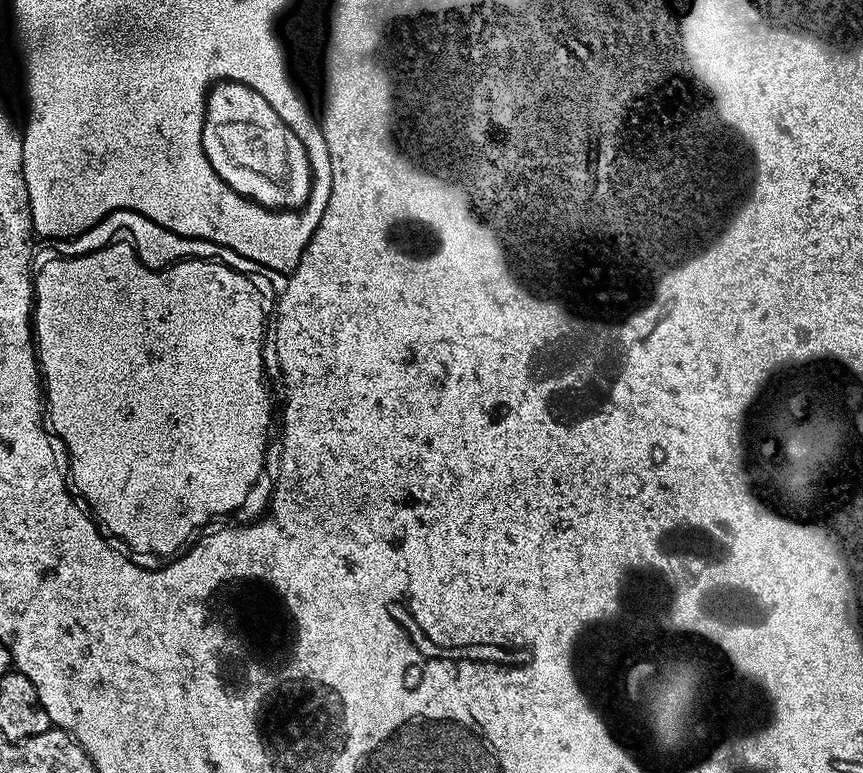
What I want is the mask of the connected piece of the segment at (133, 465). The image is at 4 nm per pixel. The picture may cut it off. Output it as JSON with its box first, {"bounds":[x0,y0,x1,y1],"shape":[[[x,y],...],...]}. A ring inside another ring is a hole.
{"bounds":[34,208,280,558],"shape":[[[122,208],[122,224],[132,230],[140,230],[140,248],[146,260],[138,262],[138,256],[134,256],[126,246],[116,246],[88,256],[92,254],[91,248],[104,244],[116,232],[120,226],[120,212],[106,214],[101,222],[71,237],[68,240],[72,244],[70,251],[84,252],[88,249],[88,252],[71,256],[71,260],[56,261],[50,274],[34,280],[34,343],[42,373],[42,388],[46,393],[46,420],[55,439],[68,447],[68,460],[72,463],[70,480],[75,491],[84,495],[83,503],[90,509],[91,515],[113,537],[121,536],[133,548],[133,553],[172,558],[197,535],[195,532],[203,524],[210,523],[215,516],[228,516],[241,508],[248,515],[245,517],[259,518],[265,515],[272,499],[274,476],[268,473],[268,439],[271,436],[273,439],[280,415],[276,413],[274,360],[270,358],[268,346],[262,338],[260,314],[260,304],[264,304],[264,274],[270,268],[258,266],[251,256],[244,255],[230,244],[190,242],[175,230],[168,229],[167,225],[154,222],[141,212],[130,212],[128,208]]]}

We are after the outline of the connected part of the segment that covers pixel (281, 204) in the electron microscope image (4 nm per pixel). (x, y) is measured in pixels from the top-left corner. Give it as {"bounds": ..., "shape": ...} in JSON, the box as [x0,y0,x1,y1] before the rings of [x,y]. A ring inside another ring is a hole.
{"bounds":[204,134,313,210],"shape":[[[296,134],[292,135],[292,140],[288,140],[288,152],[268,152],[268,156],[288,156],[288,168],[296,164],[296,172],[276,172],[276,168],[272,168],[272,172],[252,172],[252,168],[248,168],[248,160],[228,160],[228,152],[224,152],[224,144],[220,144],[220,148],[204,148],[204,153],[215,172],[227,185],[230,185],[236,193],[249,197],[264,208],[298,210],[308,201],[313,184],[312,164]],[[300,160],[304,160],[304,184],[300,184]]]}

